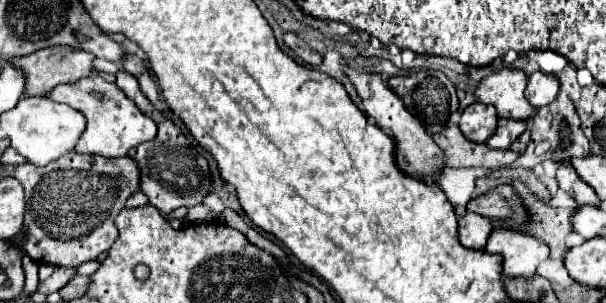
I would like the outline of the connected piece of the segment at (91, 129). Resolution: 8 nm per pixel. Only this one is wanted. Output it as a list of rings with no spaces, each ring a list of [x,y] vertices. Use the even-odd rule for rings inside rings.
[[[91,73],[91,77],[83,77],[75,83],[57,85],[51,89],[51,93],[45,95],[51,101],[67,103],[83,113],[87,125],[83,131],[83,137],[75,143],[75,153],[87,153],[87,155],[103,155],[103,157],[123,157],[129,149],[137,147],[139,143],[151,141],[155,137],[157,125],[137,109],[137,105],[115,85],[105,81],[99,73]]]

